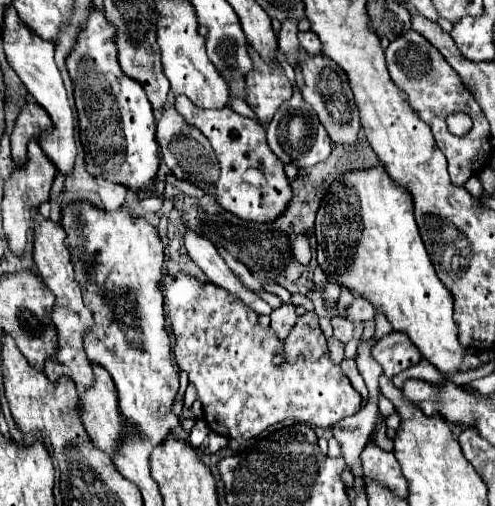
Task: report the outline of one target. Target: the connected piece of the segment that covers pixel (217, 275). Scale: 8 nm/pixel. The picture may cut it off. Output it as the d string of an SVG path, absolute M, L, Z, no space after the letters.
M185 230L183 236L183 244L191 256L191 260L205 272L205 276L225 288L227 292L231 292L235 298L243 300L249 308L253 308L257 314L271 314L271 306L267 302L263 302L257 294L253 294L251 290L247 290L239 278L229 270L229 266L223 262L223 258L217 254L215 246L205 238L205 236L197 236L197 232L193 230Z

